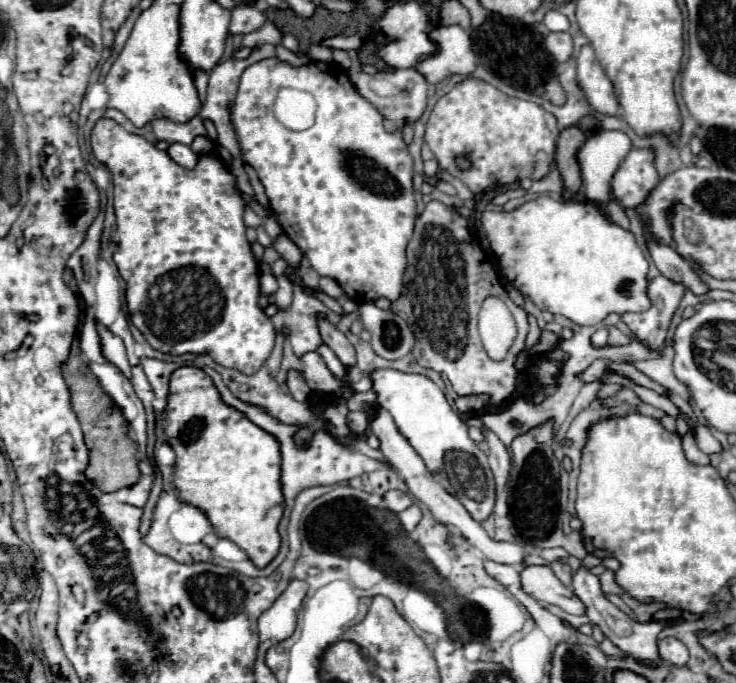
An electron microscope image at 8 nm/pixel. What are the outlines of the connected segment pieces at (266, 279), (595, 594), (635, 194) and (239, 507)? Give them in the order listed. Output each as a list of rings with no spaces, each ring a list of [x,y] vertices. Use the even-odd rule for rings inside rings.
[[[262,274],[262,278],[260,278],[260,290],[262,290],[262,294],[266,294],[266,296],[274,294],[276,288],[278,288],[276,278],[272,274]]]
[[[580,566],[578,572],[574,574],[574,580],[572,580],[572,590],[576,592],[576,596],[580,596],[580,600],[584,600],[584,606],[588,608],[588,618],[592,624],[596,624],[606,638],[610,638],[622,652],[626,652],[628,656],[640,660],[640,662],[646,662],[646,664],[660,664],[662,660],[658,658],[658,648],[656,648],[656,636],[668,628],[668,626],[676,626],[680,624],[682,620],[676,618],[676,620],[650,620],[650,622],[634,622],[630,616],[626,616],[622,610],[618,610],[612,602],[606,600],[602,588],[600,588],[600,582],[598,582],[598,576],[594,576],[586,566]]]
[[[630,150],[612,178],[612,198],[624,208],[638,208],[658,184],[652,152]]]
[[[182,366],[178,370],[174,370],[172,378],[170,378],[170,390],[180,390],[180,392],[170,392],[168,396],[168,406],[166,406],[166,412],[168,412],[168,418],[166,418],[166,438],[168,438],[168,444],[172,446],[172,450],[176,452],[176,470],[174,470],[174,484],[180,492],[180,500],[188,502],[188,504],[194,504],[198,506],[200,510],[206,512],[206,516],[210,518],[212,526],[216,528],[216,534],[222,536],[222,538],[228,538],[232,540],[234,544],[238,544],[246,554],[248,558],[254,562],[254,566],[258,568],[266,568],[274,556],[278,554],[280,550],[280,534],[278,534],[278,524],[282,520],[282,512],[284,512],[284,494],[282,494],[282,482],[280,482],[280,476],[282,476],[282,456],[280,456],[280,442],[266,430],[258,428],[256,424],[252,424],[242,412],[238,412],[236,408],[228,406],[222,398],[220,398],[220,392],[216,390],[212,378],[196,368],[196,366]]]

